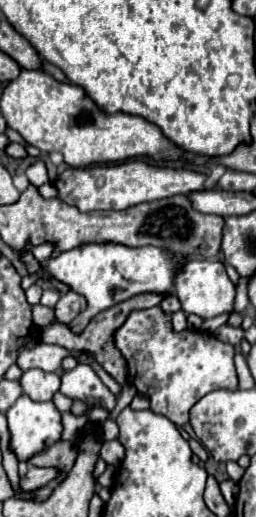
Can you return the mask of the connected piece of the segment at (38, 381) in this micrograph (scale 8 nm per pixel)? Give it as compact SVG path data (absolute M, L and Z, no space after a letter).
M28 369L20 377L22 391L34 401L52 401L52 395L60 389L58 373L46 373L42 369Z

